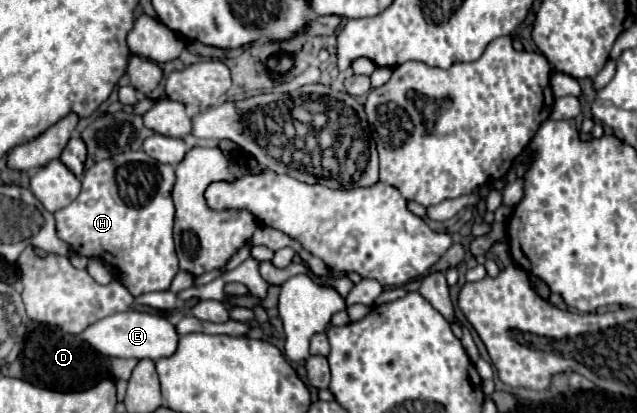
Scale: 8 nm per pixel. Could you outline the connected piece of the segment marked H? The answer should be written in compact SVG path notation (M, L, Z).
M126 151L126 153L114 155L112 159L98 161L84 173L80 195L70 205L54 213L58 235L78 255L98 257L104 263L108 263L114 269L116 277L120 277L120 283L134 297L142 293L152 293L152 291L168 291L172 279L180 271L174 237L172 237L174 181L176 181L174 167L158 163L156 159L144 155L144 151Z

